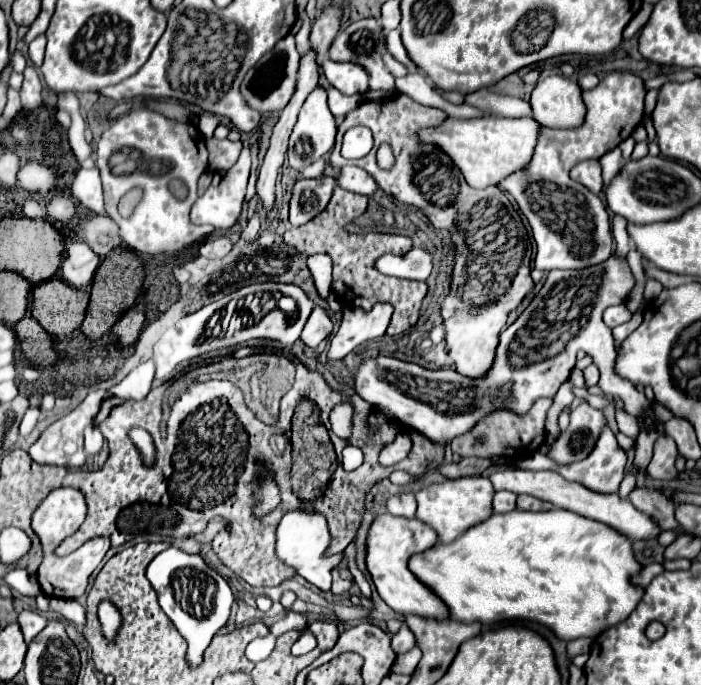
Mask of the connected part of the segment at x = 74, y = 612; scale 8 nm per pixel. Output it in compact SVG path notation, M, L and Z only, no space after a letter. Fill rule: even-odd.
M51 598L51 610L59 612L69 622L83 626L85 624L85 608L75 600L63 600L63 598Z

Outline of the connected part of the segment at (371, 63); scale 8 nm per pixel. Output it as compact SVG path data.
M365 18L349 24L337 34L329 48L329 58L335 62L355 62L363 66L371 80L371 90L393 90L395 78L387 72L381 50L385 46L385 30L375 18Z

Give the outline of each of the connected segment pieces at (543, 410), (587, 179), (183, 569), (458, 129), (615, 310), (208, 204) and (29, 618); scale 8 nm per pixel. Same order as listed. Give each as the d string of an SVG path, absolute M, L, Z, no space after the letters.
M539 398L533 408L525 414L525 418L519 418L511 412L493 412L491 416L487 416L483 422L479 422L469 434L465 436L457 436L451 442L453 452L461 452L461 456L481 456L481 458L489 458L491 454L497 456L507 456L507 458L527 458L533 452L539 450L539 446L545 442L545 420L547 420L547 412L553 406L551 398Z
M583 160L571 170L571 178L587 186L593 194L601 194L603 180L601 180L601 164L599 160Z
M167 548L159 552L147 566L145 572L153 590L159 596L159 606L187 640L187 662L189 666L199 666L203 662L203 652L207 650L211 638L227 624L231 604L235 600L229 584L221 574L207 566L199 554L187 554L179 548Z
M487 116L473 120L457 120L449 118L441 126L431 130L421 130L421 140L431 140L443 152L451 156L455 166L463 172L465 180L473 188L499 186L501 180L525 168L531 162L535 152L535 144L539 142L541 124L535 118L503 118L503 116Z
M621 304L621 306L609 306L605 310L605 314L603 314L603 320L605 320L605 324L609 328L615 328L619 324L629 322L631 320L631 312L629 312L629 308L625 304Z
M249 148L241 150L239 160L227 168L227 170L217 170L213 174L213 182L207 188L207 192L193 204L191 210L191 222L193 224L211 224L217 230L231 230L241 214L243 200L245 200L245 188L247 188L247 178L249 178L249 168L251 168L251 152Z
M23 610L19 614L19 626L21 626L21 632L25 636L25 642L29 644L45 626L47 626L47 618L41 616L39 612L33 612L33 610Z

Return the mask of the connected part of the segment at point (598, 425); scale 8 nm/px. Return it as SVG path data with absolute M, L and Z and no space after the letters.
M587 402L573 408L569 412L569 418L569 428L559 436L549 452L549 456L561 464L577 462L589 456L599 438L599 432L603 432L603 428L607 426L603 412L595 410Z

